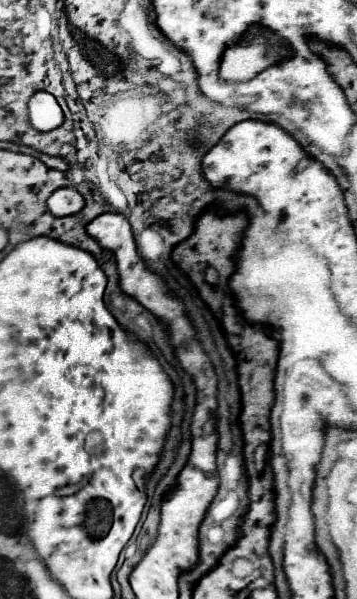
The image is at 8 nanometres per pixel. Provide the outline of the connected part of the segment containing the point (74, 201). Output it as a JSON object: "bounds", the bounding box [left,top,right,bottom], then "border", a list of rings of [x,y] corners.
{"bounds":[48,187,84,217],"border":[[[66,187],[66,189],[58,189],[50,195],[48,199],[48,209],[58,215],[58,217],[66,217],[66,215],[76,215],[78,211],[84,209],[84,199],[82,195],[74,189],[74,187]]]}

